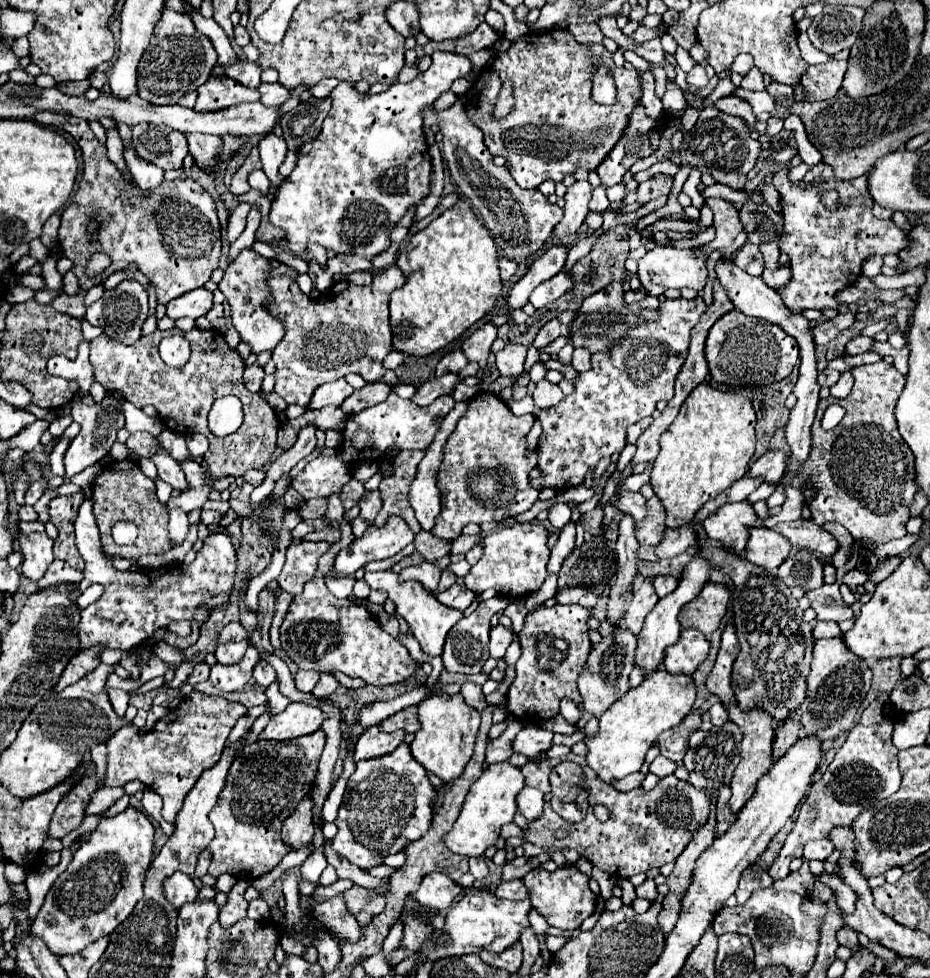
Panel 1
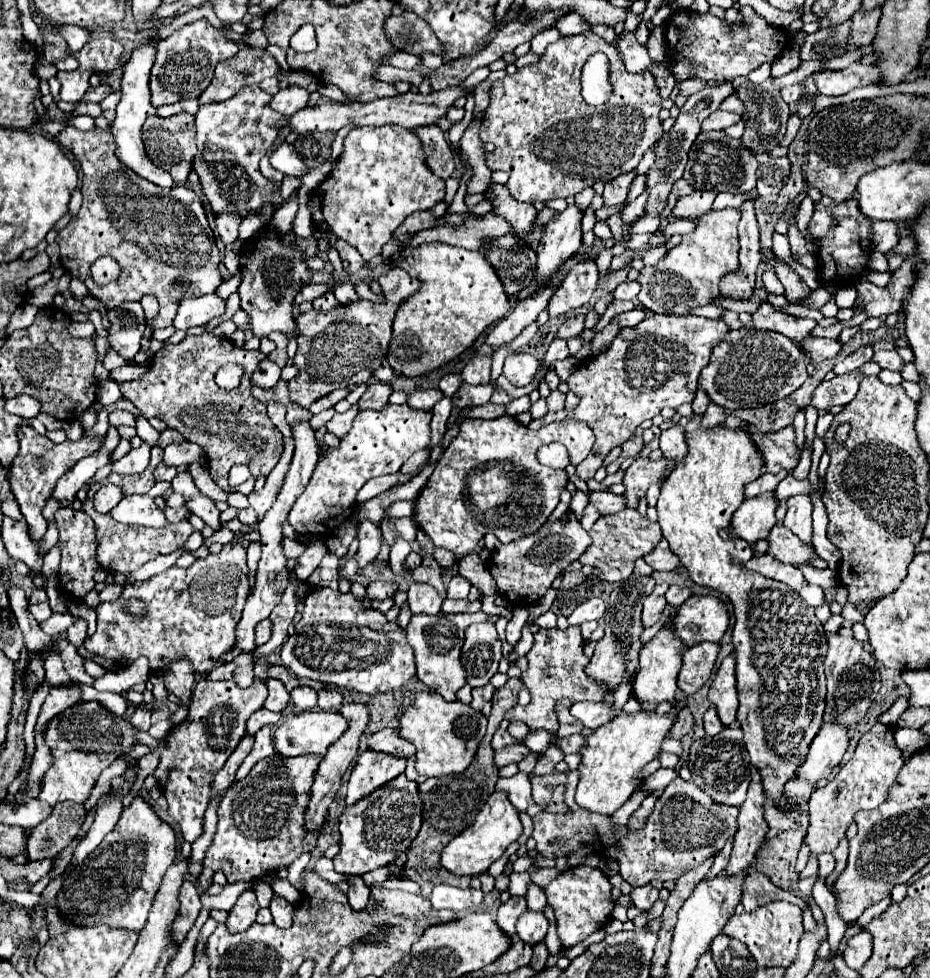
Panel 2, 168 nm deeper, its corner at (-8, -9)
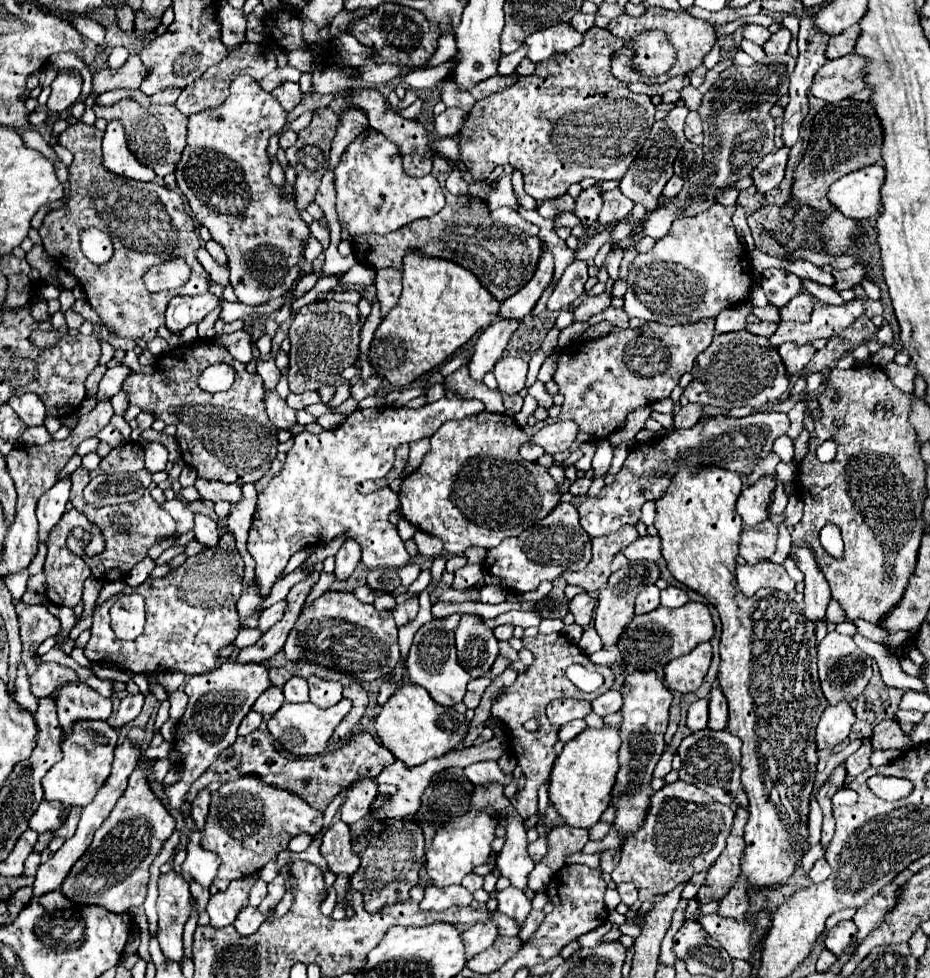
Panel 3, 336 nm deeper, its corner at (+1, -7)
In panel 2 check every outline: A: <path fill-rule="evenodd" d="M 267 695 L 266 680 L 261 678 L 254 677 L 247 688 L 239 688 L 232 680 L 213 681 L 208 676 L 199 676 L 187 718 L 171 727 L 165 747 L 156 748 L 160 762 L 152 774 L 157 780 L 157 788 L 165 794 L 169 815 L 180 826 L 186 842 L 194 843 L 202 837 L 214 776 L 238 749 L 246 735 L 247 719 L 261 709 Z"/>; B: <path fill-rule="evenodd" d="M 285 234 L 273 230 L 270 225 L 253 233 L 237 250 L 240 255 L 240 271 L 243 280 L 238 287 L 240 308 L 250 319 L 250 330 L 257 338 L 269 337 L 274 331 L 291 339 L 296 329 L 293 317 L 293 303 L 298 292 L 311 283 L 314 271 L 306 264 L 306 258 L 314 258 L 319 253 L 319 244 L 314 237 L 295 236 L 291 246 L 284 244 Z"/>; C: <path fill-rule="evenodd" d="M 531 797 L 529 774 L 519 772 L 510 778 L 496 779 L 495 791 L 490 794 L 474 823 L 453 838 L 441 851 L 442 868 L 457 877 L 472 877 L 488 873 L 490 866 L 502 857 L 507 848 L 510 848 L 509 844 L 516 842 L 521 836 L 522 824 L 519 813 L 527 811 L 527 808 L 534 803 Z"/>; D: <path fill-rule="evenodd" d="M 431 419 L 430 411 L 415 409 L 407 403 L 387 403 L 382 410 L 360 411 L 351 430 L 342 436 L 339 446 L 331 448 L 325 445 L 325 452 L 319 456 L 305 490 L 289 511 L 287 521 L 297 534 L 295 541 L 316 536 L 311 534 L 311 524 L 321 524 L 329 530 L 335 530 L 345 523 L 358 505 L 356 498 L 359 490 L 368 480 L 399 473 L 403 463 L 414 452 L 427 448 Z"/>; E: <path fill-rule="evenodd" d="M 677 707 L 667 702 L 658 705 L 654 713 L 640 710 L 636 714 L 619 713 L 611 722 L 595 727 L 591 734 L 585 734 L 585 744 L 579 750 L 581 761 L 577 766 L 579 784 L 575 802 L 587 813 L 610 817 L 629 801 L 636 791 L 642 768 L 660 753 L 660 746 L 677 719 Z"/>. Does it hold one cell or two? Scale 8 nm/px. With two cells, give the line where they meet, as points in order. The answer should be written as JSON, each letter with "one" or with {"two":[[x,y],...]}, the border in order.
{"A":"one","B":"one","C":{"two":[[495,791],[501,790],[508,801],[519,812]]},"D":"one","E":"one"}

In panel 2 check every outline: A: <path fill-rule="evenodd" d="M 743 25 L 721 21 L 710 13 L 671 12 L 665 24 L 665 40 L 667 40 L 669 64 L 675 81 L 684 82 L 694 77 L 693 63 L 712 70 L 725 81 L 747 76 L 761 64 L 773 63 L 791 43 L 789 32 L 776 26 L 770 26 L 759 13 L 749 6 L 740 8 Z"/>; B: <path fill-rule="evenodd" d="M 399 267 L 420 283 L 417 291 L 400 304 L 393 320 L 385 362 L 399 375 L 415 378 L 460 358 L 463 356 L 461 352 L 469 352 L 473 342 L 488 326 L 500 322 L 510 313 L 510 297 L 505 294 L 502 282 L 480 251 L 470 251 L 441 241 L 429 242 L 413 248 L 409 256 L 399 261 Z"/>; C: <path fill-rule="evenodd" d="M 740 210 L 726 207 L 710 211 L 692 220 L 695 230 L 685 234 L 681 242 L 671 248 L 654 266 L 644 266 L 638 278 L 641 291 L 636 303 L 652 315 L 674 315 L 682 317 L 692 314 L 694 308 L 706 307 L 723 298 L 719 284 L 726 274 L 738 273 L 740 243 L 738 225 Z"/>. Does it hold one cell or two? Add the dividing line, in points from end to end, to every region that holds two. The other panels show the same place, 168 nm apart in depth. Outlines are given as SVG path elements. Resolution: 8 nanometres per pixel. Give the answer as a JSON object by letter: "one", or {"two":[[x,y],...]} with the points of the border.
{"A":"one","B":"one","C":"one"}

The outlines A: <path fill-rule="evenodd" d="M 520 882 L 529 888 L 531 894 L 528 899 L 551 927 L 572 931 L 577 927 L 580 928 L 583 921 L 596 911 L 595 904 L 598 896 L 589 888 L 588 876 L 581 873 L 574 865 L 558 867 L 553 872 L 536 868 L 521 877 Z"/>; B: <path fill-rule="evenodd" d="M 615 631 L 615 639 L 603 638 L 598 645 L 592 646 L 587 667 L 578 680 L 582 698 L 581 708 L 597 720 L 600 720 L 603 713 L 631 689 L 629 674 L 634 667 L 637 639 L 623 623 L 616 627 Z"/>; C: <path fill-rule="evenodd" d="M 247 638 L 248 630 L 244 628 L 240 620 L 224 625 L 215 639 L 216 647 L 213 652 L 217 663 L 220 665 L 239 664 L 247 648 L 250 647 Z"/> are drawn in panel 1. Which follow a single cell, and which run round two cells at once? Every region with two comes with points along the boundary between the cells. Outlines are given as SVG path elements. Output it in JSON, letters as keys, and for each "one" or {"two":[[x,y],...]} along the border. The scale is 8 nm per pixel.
{"A":"one","B":"one","C":{"two":[[246,639],[221,643],[216,646]]}}

